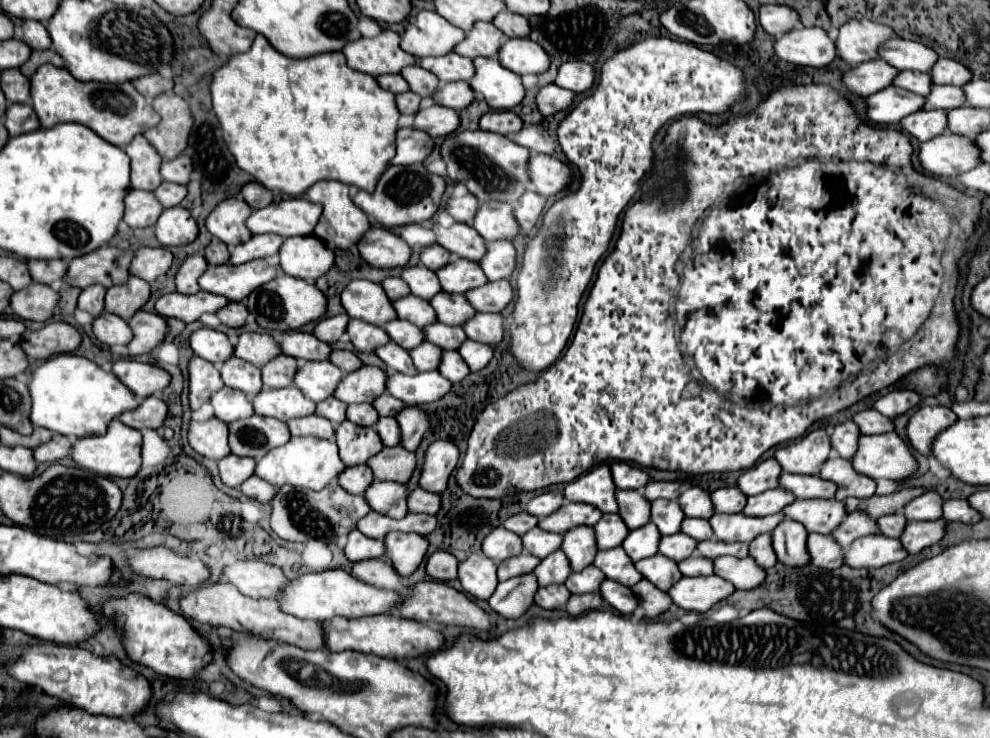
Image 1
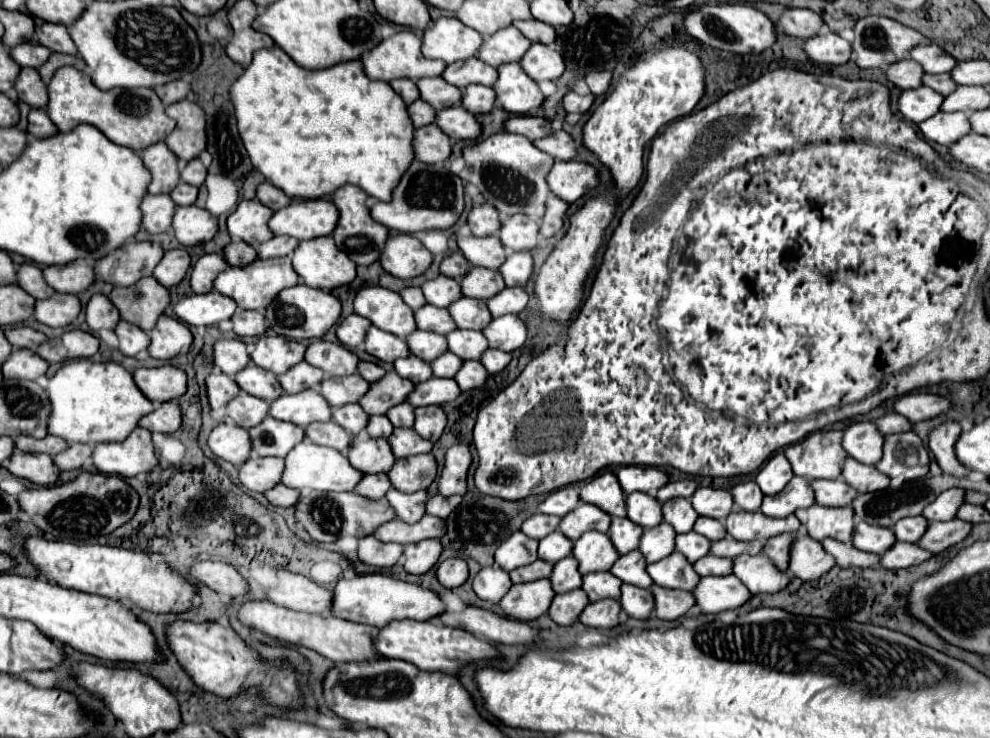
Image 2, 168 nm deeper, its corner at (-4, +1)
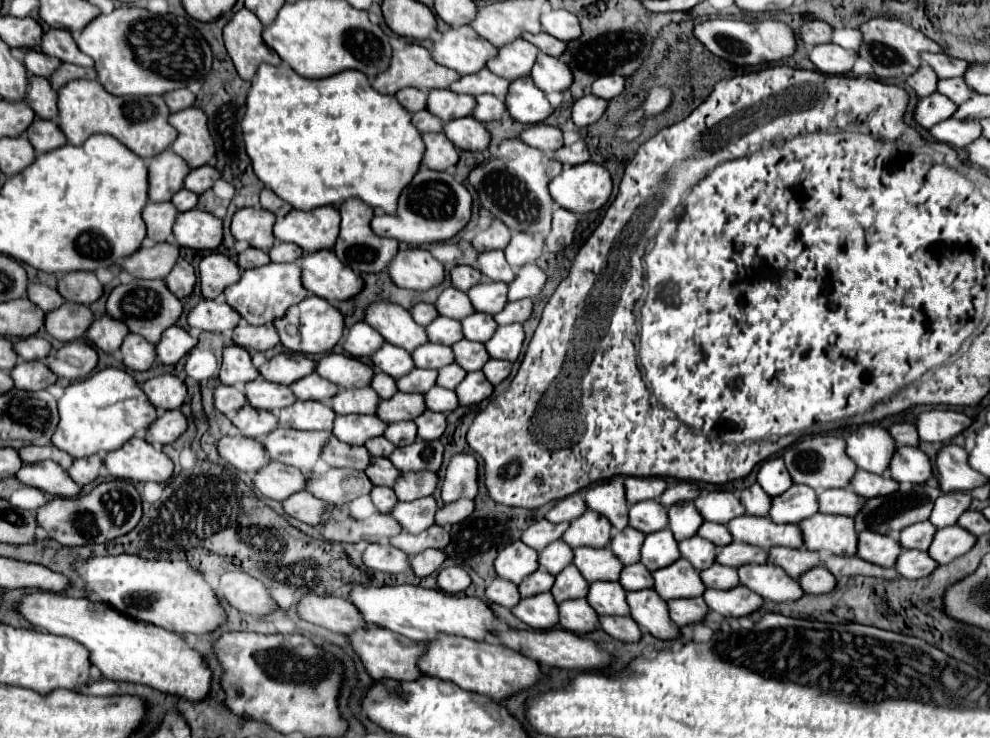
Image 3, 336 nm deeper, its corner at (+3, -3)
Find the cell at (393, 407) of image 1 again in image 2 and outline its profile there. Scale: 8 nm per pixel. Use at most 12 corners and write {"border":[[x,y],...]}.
{"border":[[409,403],[389,409],[393,427],[413,427],[415,413]]}

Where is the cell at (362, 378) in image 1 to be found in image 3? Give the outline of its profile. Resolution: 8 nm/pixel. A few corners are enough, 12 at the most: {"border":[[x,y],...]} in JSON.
{"border":[[398,391],[380,399],[376,417],[384,423],[416,419],[422,395]]}

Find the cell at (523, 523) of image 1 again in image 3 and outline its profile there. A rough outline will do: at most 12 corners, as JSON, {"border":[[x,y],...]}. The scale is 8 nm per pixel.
{"border":[[540,519],[522,533],[522,543],[542,551],[560,539],[568,523]]}

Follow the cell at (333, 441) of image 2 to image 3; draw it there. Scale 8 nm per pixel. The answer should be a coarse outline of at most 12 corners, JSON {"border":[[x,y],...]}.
{"border":[[334,435],[322,447],[322,461],[330,467],[366,469],[364,445],[348,445]]}

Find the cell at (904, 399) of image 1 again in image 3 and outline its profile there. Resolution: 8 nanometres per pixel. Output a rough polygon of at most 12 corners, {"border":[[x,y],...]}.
{"border":[[952,409],[916,415],[922,441],[948,443],[972,423]]}

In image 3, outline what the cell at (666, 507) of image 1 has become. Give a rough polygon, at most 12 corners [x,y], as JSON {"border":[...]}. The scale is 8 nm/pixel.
{"border":[[676,503],[668,509],[668,527],[676,541],[696,535],[704,523],[696,507]]}

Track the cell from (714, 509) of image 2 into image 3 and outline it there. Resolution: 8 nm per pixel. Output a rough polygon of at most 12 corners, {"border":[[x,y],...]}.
{"border":[[730,491],[702,493],[694,505],[704,521],[726,525],[744,513]]}

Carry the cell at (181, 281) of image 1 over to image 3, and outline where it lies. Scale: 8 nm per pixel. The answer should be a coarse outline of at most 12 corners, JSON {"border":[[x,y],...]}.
{"border":[[210,253],[200,261],[200,291],[216,299],[240,279],[238,265]]}

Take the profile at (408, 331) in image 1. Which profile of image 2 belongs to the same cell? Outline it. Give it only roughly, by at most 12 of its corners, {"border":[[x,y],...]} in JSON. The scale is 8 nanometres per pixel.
{"border":[[417,329],[407,345],[427,363],[447,351],[443,335]]}

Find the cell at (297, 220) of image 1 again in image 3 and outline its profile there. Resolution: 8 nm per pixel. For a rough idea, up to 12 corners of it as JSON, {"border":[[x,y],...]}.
{"border":[[292,209],[274,225],[278,241],[306,253],[332,249],[338,209]]}

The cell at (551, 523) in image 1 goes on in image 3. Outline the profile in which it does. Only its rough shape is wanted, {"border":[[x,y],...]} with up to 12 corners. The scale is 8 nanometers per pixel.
{"border":[[594,511],[574,519],[562,541],[606,547],[610,521]]}

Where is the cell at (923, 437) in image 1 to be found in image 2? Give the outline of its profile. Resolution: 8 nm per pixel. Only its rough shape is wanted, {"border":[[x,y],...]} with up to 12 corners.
{"border":[[957,421],[939,425],[929,435],[945,475],[967,477],[971,471],[959,463],[955,443],[961,435]]}

